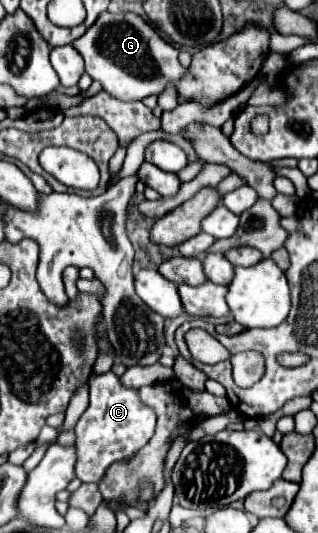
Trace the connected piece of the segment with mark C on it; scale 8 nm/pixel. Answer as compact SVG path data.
M112 371L96 375L90 375L90 405L82 413L80 421L76 423L76 449L78 449L78 461L76 461L76 477L84 483L100 483L106 469L126 459L128 455L134 455L138 449L142 449L148 439L152 437L156 427L156 415L152 407L146 407L142 399L138 399L138 389L128 389L120 383L120 377Z

